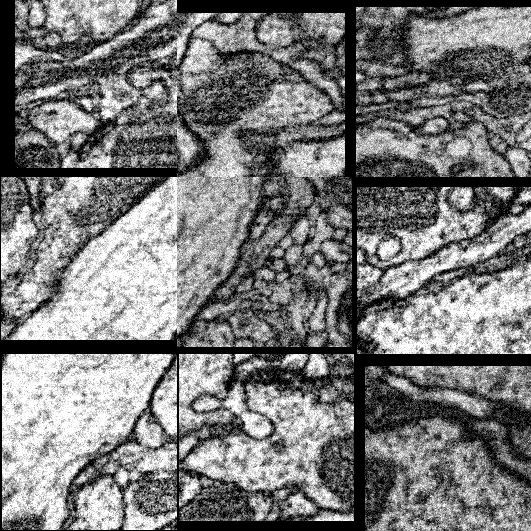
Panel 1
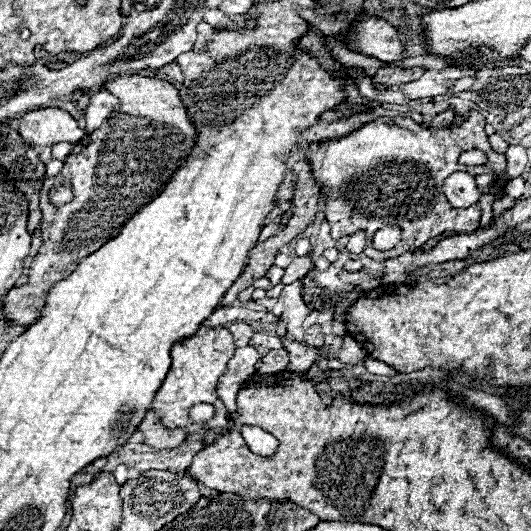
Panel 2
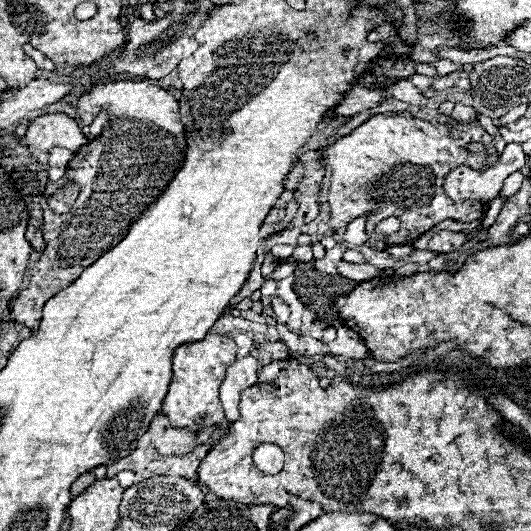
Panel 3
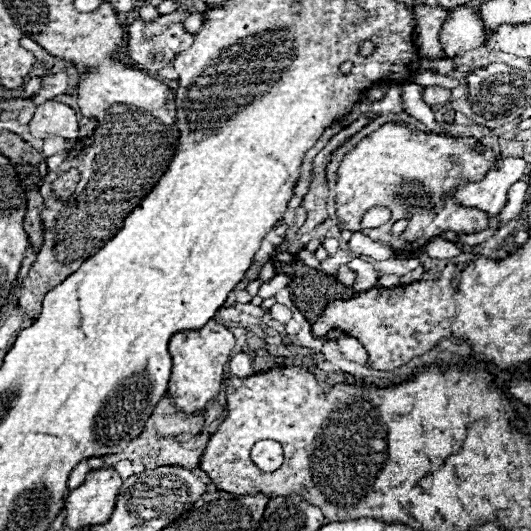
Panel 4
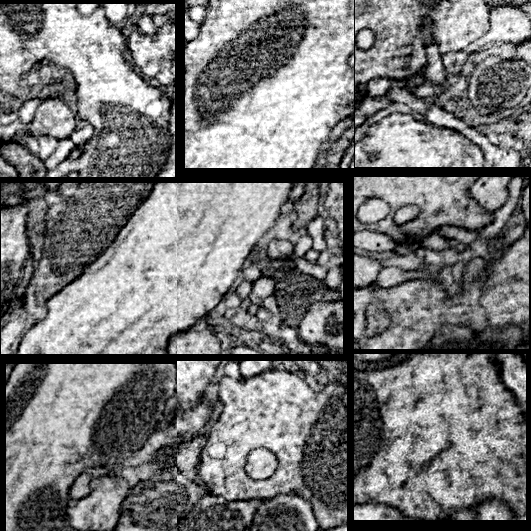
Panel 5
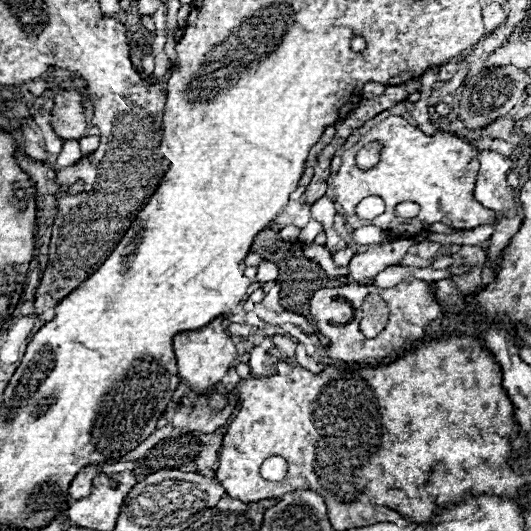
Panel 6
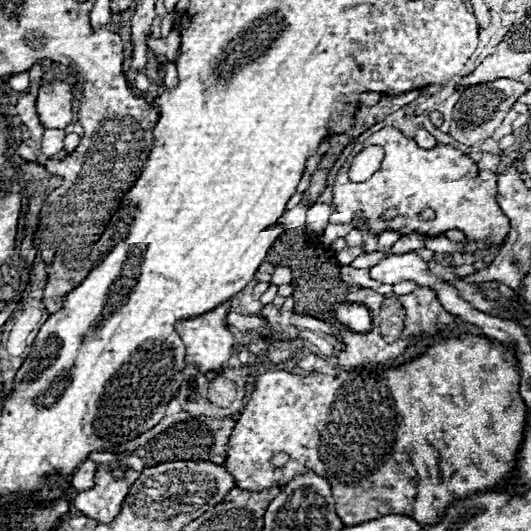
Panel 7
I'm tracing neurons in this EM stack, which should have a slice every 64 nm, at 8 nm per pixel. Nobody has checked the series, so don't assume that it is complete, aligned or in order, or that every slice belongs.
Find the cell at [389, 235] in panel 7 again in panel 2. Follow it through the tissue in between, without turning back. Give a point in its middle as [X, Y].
[357, 243]

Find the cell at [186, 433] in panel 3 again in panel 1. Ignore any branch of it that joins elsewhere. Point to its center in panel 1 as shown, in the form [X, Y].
[148, 434]

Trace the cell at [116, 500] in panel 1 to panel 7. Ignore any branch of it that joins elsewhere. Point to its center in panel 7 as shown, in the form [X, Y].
[104, 503]

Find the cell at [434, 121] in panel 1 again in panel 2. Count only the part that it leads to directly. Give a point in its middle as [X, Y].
[444, 119]

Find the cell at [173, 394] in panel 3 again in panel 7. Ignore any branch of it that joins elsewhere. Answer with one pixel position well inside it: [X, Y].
[209, 345]

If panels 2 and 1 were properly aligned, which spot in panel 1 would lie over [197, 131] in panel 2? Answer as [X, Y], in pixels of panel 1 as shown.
[188, 143]

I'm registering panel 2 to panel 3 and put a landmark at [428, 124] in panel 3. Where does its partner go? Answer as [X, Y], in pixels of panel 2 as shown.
[430, 132]

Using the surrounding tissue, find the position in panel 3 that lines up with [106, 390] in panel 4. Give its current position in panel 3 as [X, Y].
[108, 398]

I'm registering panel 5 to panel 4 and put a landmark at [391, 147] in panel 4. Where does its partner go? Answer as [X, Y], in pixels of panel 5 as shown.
[392, 136]

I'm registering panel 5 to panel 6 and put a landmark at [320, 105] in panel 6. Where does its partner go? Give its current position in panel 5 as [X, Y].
[334, 104]

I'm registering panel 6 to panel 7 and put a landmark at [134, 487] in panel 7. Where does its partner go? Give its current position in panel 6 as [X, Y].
[128, 496]

